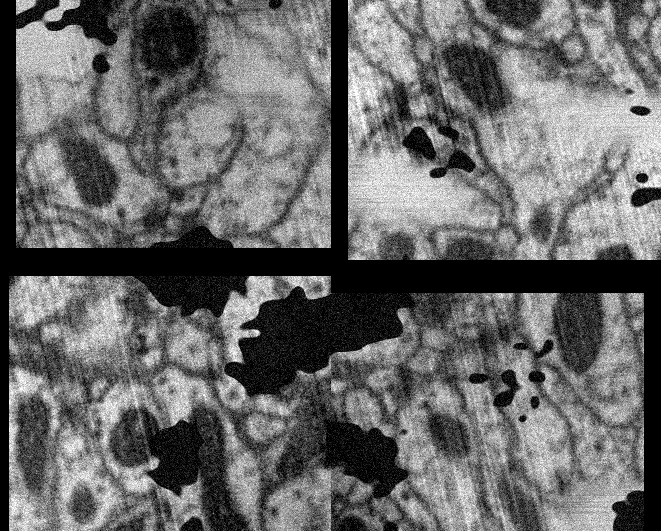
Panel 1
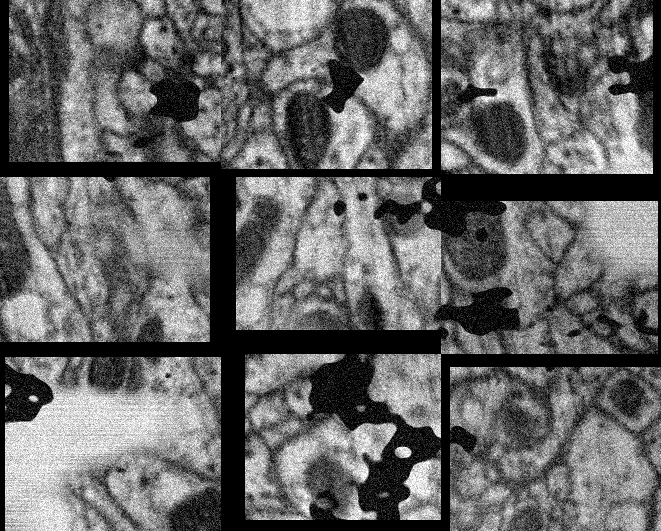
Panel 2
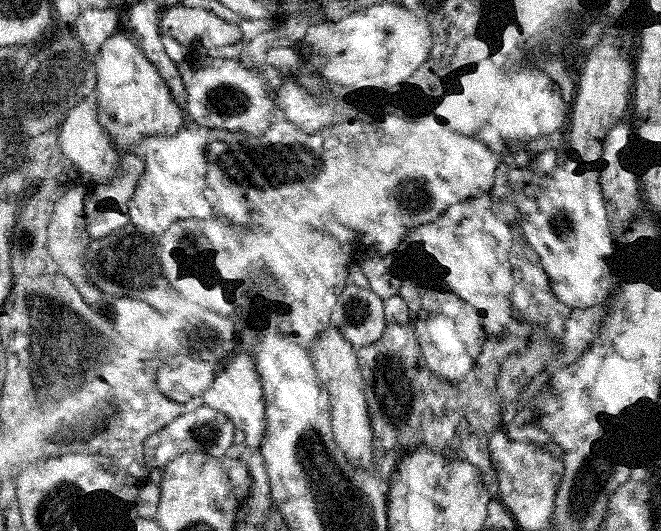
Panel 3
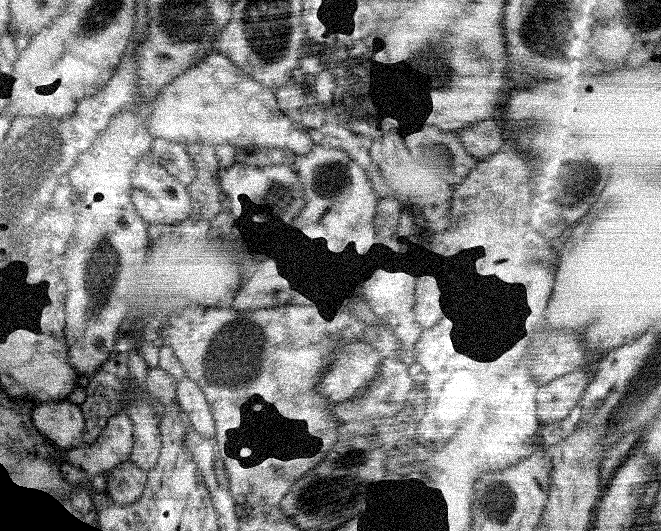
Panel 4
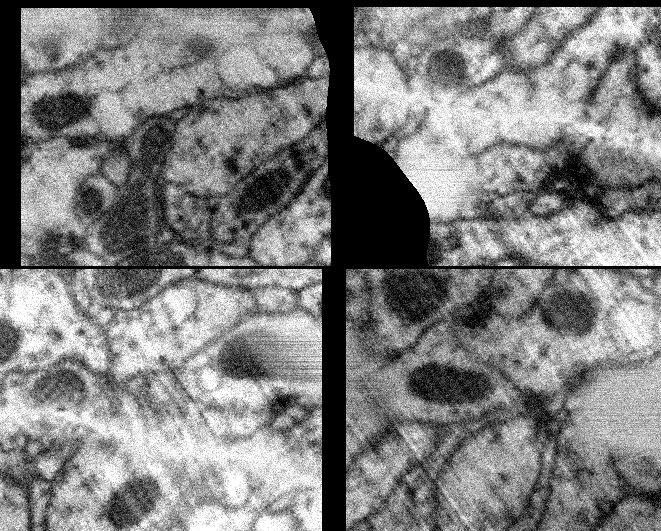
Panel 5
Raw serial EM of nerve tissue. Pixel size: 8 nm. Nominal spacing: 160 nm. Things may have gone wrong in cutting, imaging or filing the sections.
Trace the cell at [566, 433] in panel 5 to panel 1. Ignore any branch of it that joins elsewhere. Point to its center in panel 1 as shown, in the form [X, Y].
[284, 116]

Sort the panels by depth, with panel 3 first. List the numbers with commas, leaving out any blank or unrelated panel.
3, 2, 4, 1, 5

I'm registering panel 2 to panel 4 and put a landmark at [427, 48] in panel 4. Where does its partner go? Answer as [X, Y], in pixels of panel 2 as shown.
[598, 514]

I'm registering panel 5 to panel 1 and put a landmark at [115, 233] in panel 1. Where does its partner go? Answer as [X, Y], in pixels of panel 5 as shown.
[543, 372]

